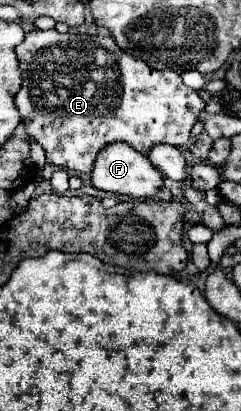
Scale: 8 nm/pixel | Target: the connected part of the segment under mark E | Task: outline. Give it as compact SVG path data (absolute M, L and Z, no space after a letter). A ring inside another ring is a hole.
M30 30L24 38L22 44L16 46L16 56L19 60L20 70L22 70L22 124L26 126L26 134L28 140L36 140L44 152L46 152L46 160L58 168L64 168L70 174L90 174L94 160L98 156L98 152L112 142L126 142L130 146L134 146L138 152L142 154L150 154L150 148L154 144L172 144L172 146L184 146L190 142L190 130L196 124L198 114L202 112L202 108L206 106L206 102L200 98L200 94L196 90L192 90L190 86L186 86L182 82L182 76L174 70L154 70L150 68L144 60L138 60L134 56L130 56L128 52L122 52L122 48L118 48L118 44L114 44L112 38L100 38L100 36L90 36L90 34L60 34L56 30Z

